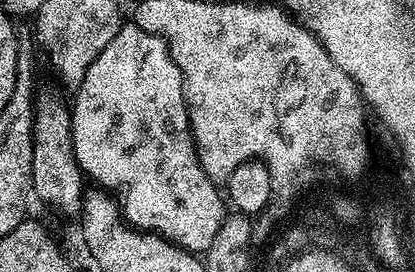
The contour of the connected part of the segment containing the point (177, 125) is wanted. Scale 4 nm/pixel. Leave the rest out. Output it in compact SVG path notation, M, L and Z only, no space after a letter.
M124 24L108 40L108 48L92 60L88 72L82 82L77 83L76 91L78 95L74 98L74 106L69 111L71 118L71 138L74 145L75 160L78 161L79 168L87 179L94 181L95 187L101 188L105 193L111 195L118 203L119 210L122 211L123 218L129 225L136 230L144 230L148 234L157 234L159 238L166 239L167 242L173 242L182 250L191 252L204 252L216 240L216 232L220 232L220 224L228 216L228 206L224 201L224 194L221 189L214 187L215 179L206 173L205 166L202 165L200 151L194 145L194 133L190 130L190 113L186 111L186 97L182 95L182 77L180 68L176 68L176 60L172 60L170 50L166 47L166 41L158 37L157 34L144 32L144 28L133 24Z

